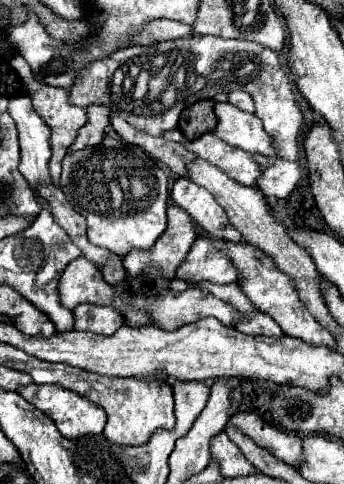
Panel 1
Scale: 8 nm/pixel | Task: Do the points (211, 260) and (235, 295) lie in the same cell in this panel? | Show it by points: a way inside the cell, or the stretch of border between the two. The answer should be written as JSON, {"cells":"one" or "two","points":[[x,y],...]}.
{"cells":"two","points":[[196,285],[197,283],[203,281],[208,281],[212,284],[219,285],[239,283]]}

